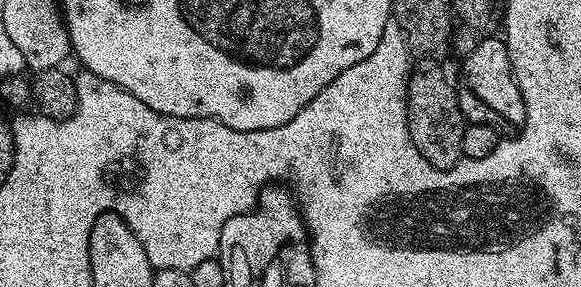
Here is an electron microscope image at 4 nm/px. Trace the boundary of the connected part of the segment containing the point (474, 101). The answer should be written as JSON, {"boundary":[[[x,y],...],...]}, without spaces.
{"boundary":[[[483,37],[467,55],[463,63],[463,72],[457,79],[459,104],[463,118],[467,123],[480,123],[496,129],[512,127],[518,129],[525,121],[525,101],[521,89],[515,80],[515,74],[509,61],[507,44],[502,38]]]}

